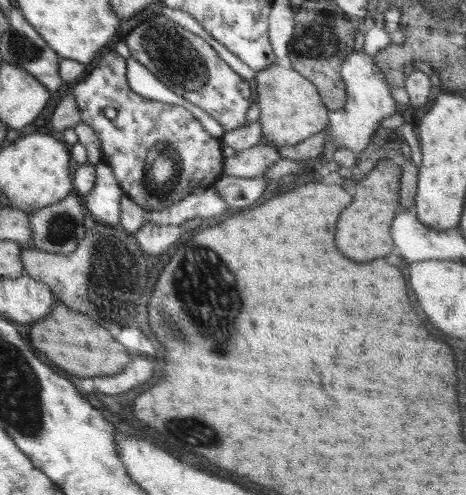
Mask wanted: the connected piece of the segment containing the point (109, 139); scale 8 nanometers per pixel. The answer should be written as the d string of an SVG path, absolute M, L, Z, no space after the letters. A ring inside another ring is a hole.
M116 51L106 53L100 65L77 83L71 94L77 99L78 109L82 114L80 122L90 125L98 134L102 150L100 158L112 167L112 173L123 193L142 209L151 212L170 207L194 190L213 185L223 175L225 157L222 155L221 137L212 137L188 109L150 100L132 91L127 80L127 60ZM106 107L116 109L115 119L105 116Z

